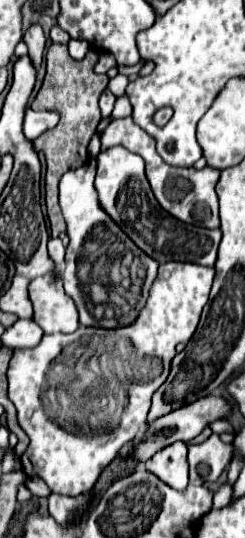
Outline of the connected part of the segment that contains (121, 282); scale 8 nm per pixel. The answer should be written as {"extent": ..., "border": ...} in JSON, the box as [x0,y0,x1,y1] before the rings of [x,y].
{"extent":[59,161,157,329],"border":[[[97,161],[67,171],[59,183],[59,205],[67,223],[67,259],[63,285],[75,301],[81,325],[117,329],[133,323],[149,297],[149,287],[157,277],[157,261],[145,255],[121,227],[103,211],[93,187]]]}

